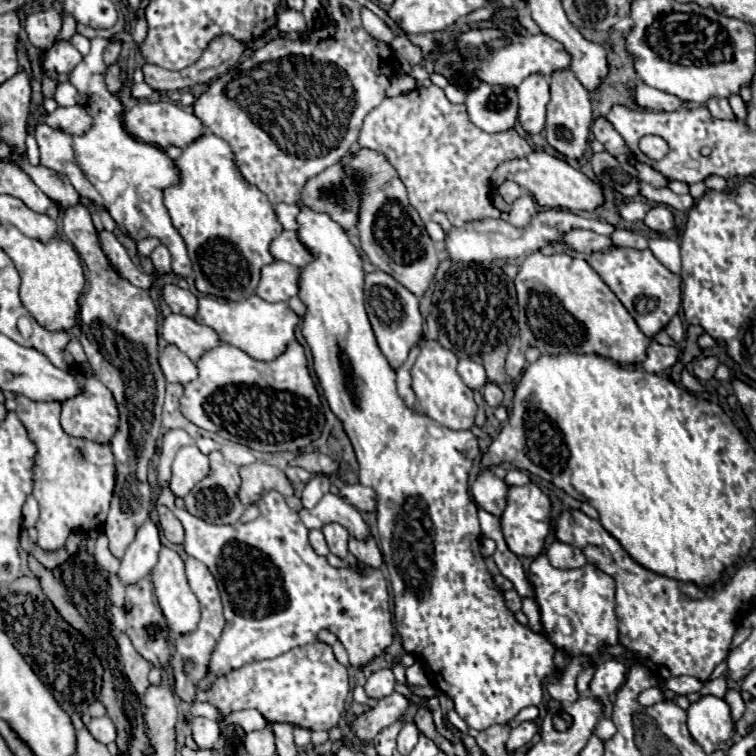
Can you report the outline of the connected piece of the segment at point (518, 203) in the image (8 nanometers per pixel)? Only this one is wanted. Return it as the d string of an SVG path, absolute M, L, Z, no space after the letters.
M522 195L512 203L508 221L516 227L524 227L524 225L528 225L528 219L532 219L534 213L536 213L536 205L534 205L532 195Z

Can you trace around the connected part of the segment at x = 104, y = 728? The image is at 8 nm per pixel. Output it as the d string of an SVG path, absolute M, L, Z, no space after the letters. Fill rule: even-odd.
M108 715L98 717L98 719L92 719L92 721L88 723L88 731L90 731L100 743L104 743L104 745L108 745L108 743L112 743L112 741L116 739L116 729L114 729L114 723L112 723L112 719L110 719Z

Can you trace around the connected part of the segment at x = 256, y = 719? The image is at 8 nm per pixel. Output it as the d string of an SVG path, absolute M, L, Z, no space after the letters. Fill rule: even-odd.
M244 709L240 711L240 725L244 725L244 731L258 731L260 727L266 727L266 719L256 709Z

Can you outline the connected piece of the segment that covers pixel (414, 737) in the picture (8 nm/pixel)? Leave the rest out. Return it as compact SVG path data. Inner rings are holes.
M406 721L402 725L400 733L398 733L398 751L402 755L410 755L410 751L414 749L414 745L418 741L418 735L420 735L420 731L418 731L416 723L414 721Z

